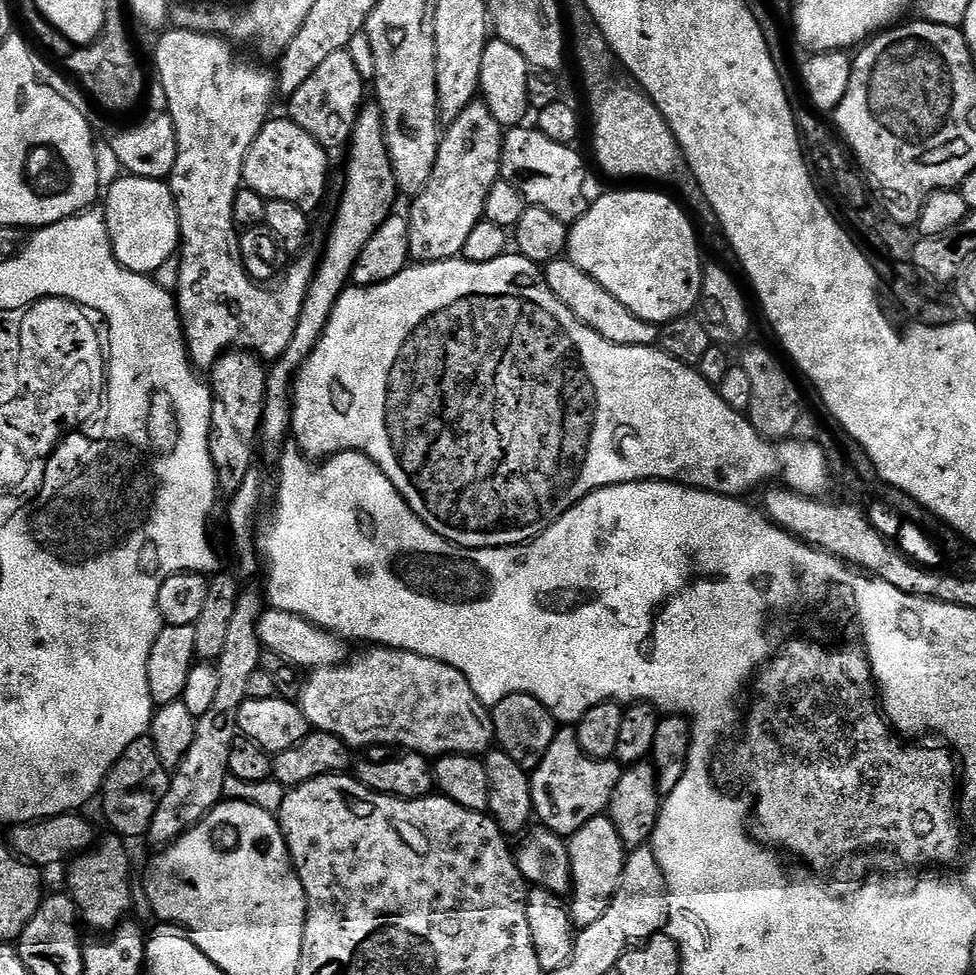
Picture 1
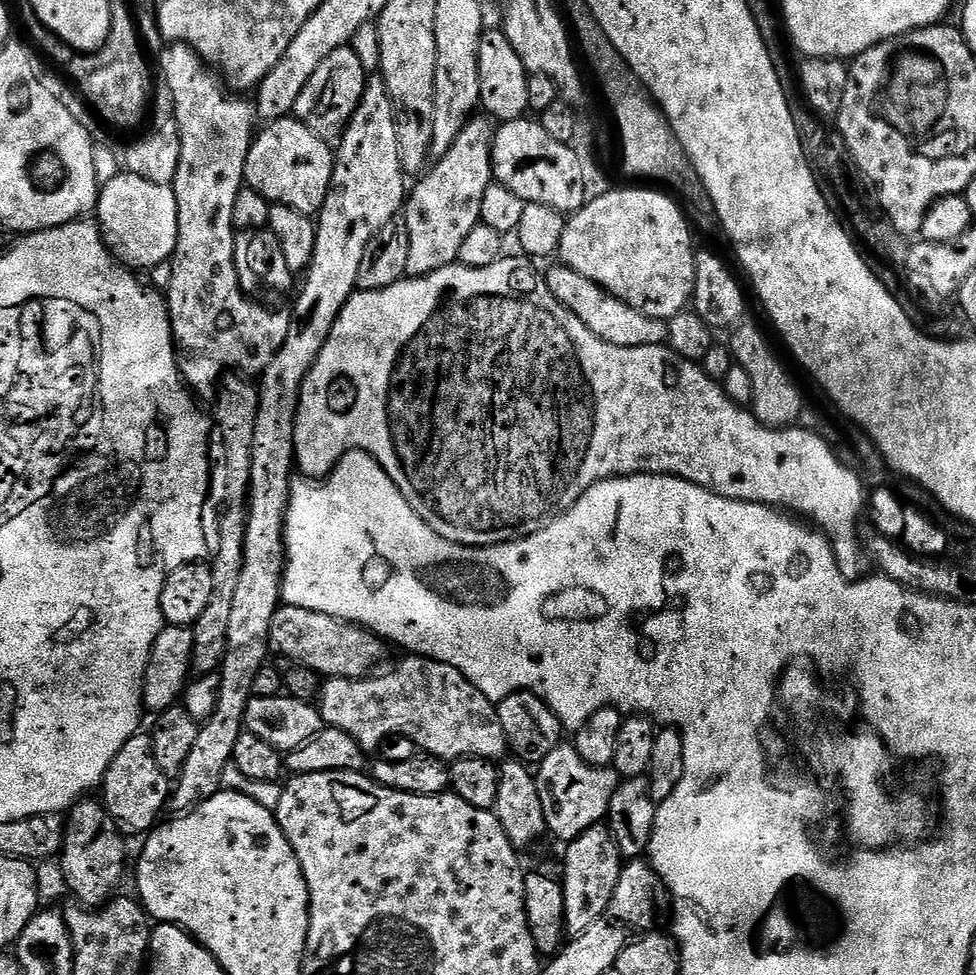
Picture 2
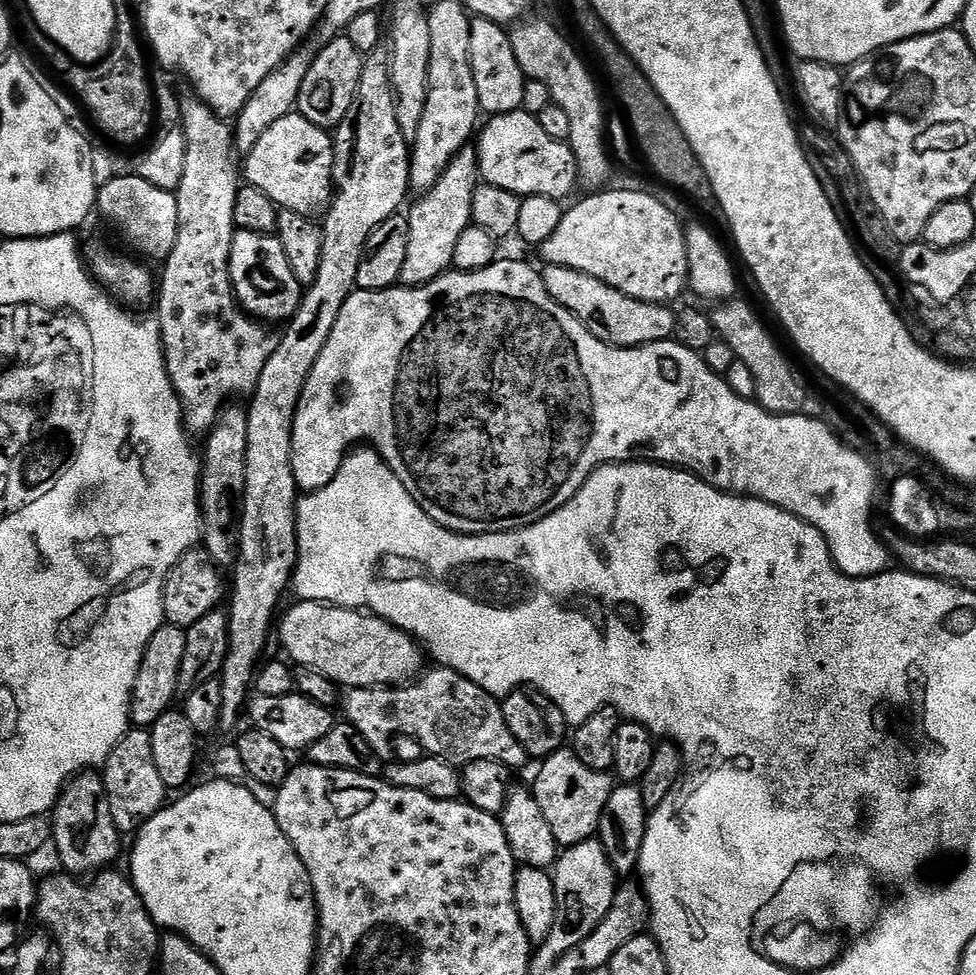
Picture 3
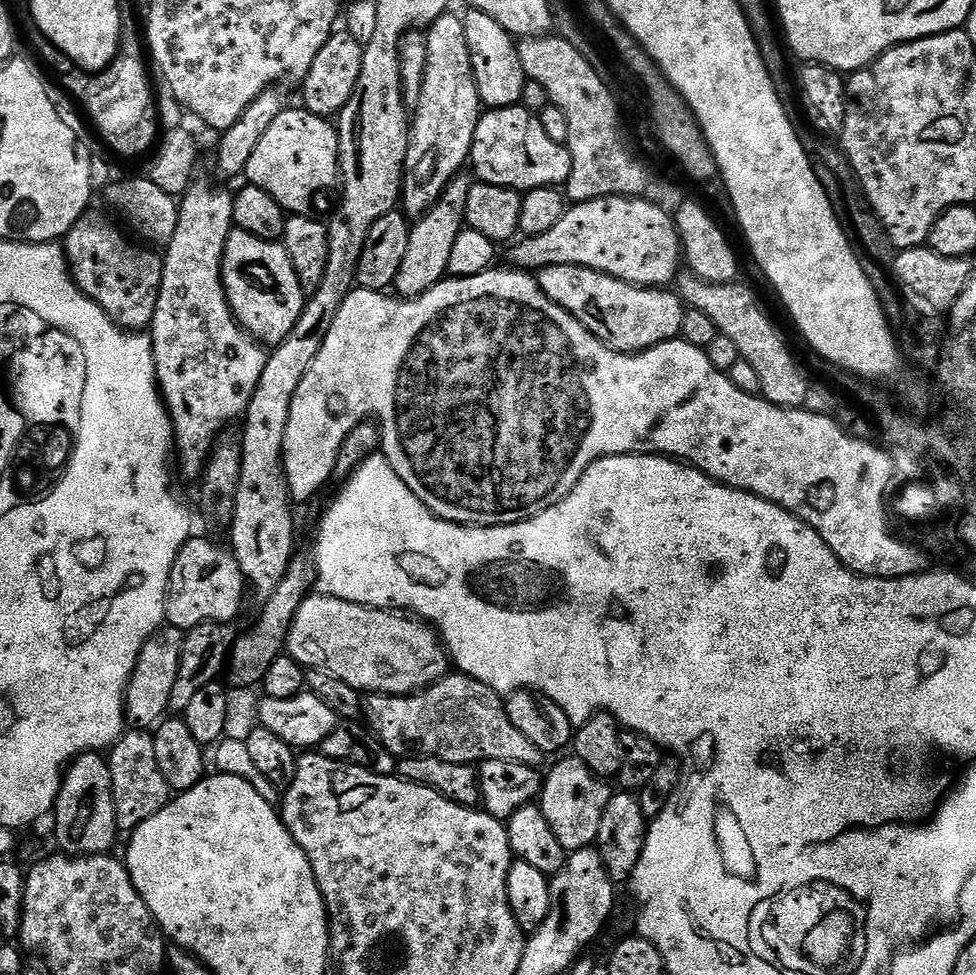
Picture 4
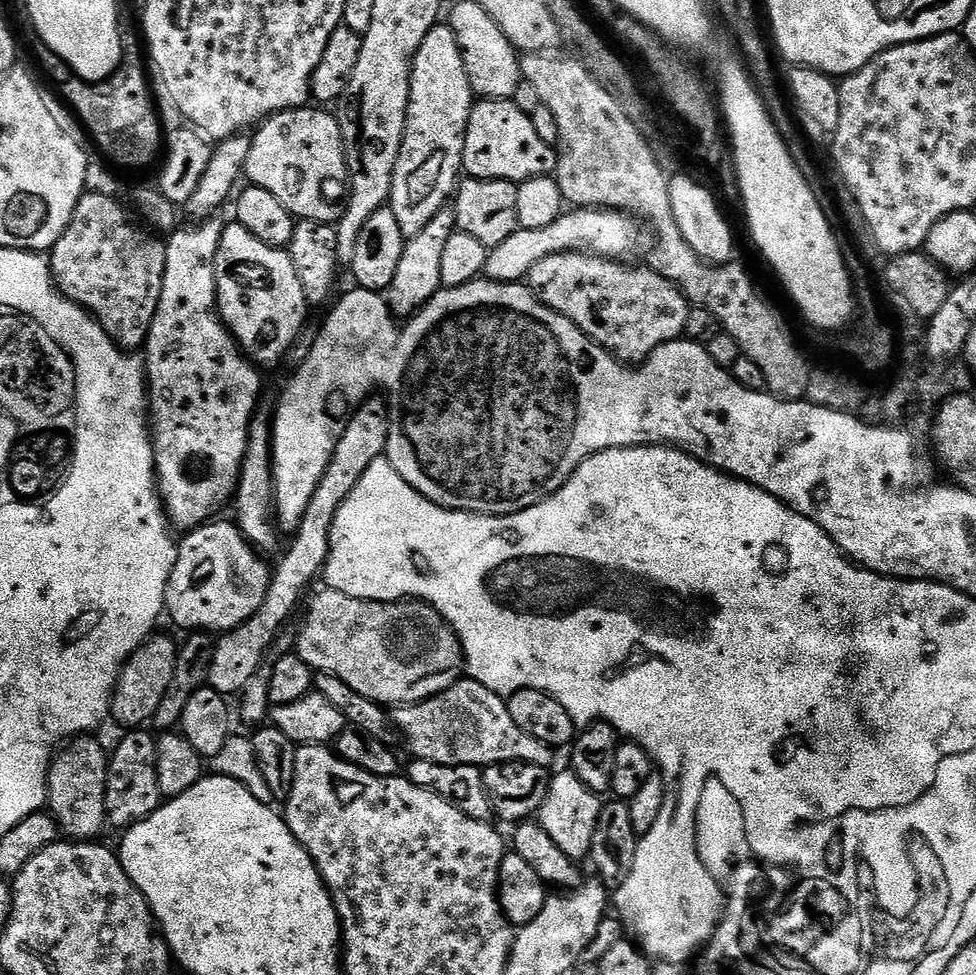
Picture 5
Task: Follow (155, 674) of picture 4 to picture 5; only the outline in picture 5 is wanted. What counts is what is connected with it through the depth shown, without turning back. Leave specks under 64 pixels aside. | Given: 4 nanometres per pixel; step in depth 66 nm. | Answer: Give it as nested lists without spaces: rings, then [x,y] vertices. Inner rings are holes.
[[[153,635],[145,640],[144,644],[124,664],[116,688],[112,691],[111,719],[117,720],[124,730],[140,730],[144,724],[155,717],[162,697],[174,678],[174,666],[178,651],[177,641],[172,641],[168,636]]]

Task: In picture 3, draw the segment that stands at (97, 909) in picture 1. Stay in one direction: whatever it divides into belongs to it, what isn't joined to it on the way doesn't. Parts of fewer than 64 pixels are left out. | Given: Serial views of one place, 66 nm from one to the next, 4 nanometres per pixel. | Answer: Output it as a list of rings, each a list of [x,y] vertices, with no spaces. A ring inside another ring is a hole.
[[[99,771],[81,772],[68,781],[60,794],[60,800],[50,813],[50,823],[51,843],[54,848],[56,844],[60,864],[64,867],[61,869],[65,873],[77,878],[88,878],[115,865],[112,863],[120,856],[122,834],[114,826],[114,818],[110,814],[110,798],[106,798],[104,777]]]

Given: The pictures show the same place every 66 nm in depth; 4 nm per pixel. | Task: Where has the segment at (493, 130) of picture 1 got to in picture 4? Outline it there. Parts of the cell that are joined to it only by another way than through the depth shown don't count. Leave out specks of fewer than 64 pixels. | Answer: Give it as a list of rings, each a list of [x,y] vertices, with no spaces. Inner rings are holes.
[[[461,174],[448,183],[438,202],[434,202],[434,206],[430,206],[430,210],[411,225],[410,242],[394,285],[397,297],[411,298],[426,294],[426,290],[430,290],[448,276],[450,249],[458,239],[458,234],[466,226],[464,211],[470,187],[470,180],[467,180],[466,176]]]

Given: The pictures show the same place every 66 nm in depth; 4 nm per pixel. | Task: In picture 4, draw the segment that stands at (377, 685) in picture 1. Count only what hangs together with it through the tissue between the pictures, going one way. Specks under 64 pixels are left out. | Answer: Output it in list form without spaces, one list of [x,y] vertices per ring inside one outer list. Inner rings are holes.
[[[449,674],[441,678],[436,684],[410,696],[381,696],[372,694],[366,700],[366,716],[369,716],[370,727],[379,737],[380,743],[389,752],[399,753],[403,744],[409,744],[417,753],[425,757],[432,757],[442,762],[454,762],[455,764],[475,765],[485,760],[505,760],[506,762],[522,762],[533,766],[543,765],[546,760],[545,753],[540,752],[536,746],[520,730],[515,729],[514,724],[504,709],[504,700],[501,693],[490,690],[477,680],[463,674]]]

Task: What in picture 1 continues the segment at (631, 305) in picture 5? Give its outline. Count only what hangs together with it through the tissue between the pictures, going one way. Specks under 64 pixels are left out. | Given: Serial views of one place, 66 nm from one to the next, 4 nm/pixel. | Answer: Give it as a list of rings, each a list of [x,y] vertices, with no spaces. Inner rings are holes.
[[[567,258],[551,260],[543,269],[543,273],[544,280],[550,286],[554,298],[558,298],[558,302],[562,302],[562,306],[566,306],[566,310],[570,310],[574,318],[581,320],[586,327],[594,330],[602,338],[618,346],[635,348],[650,348],[659,341],[660,328],[657,325],[646,322],[630,310],[626,310],[626,306],[622,306],[622,302],[618,302],[614,294],[607,292],[598,282],[594,282],[594,278],[590,278],[582,270],[578,270],[578,266],[574,266],[572,260]]]

